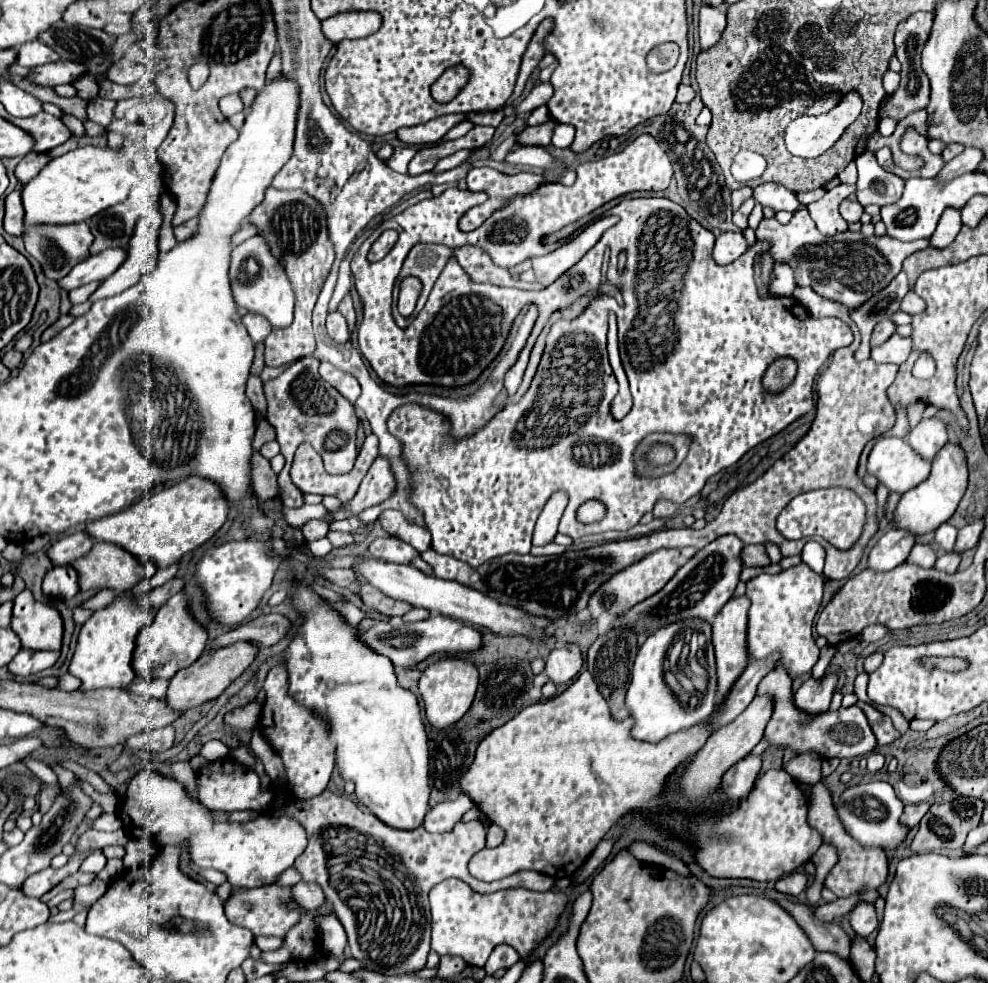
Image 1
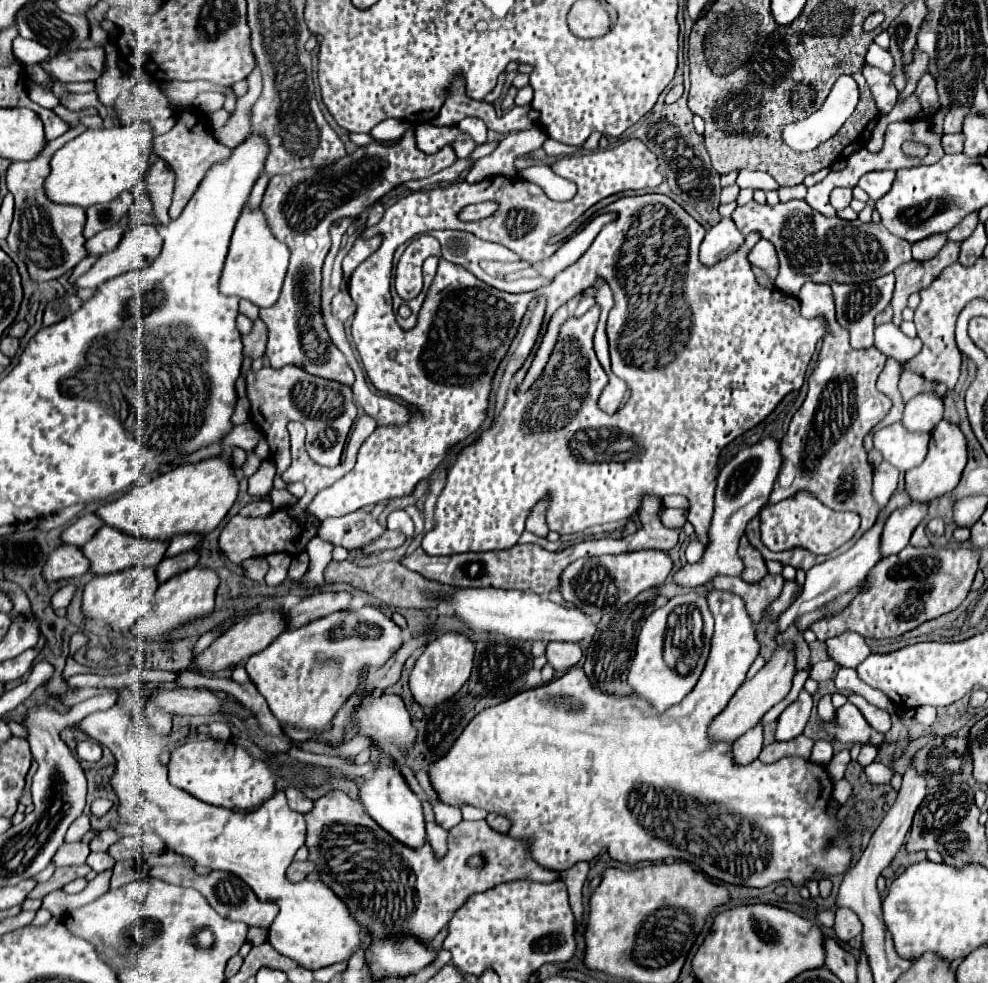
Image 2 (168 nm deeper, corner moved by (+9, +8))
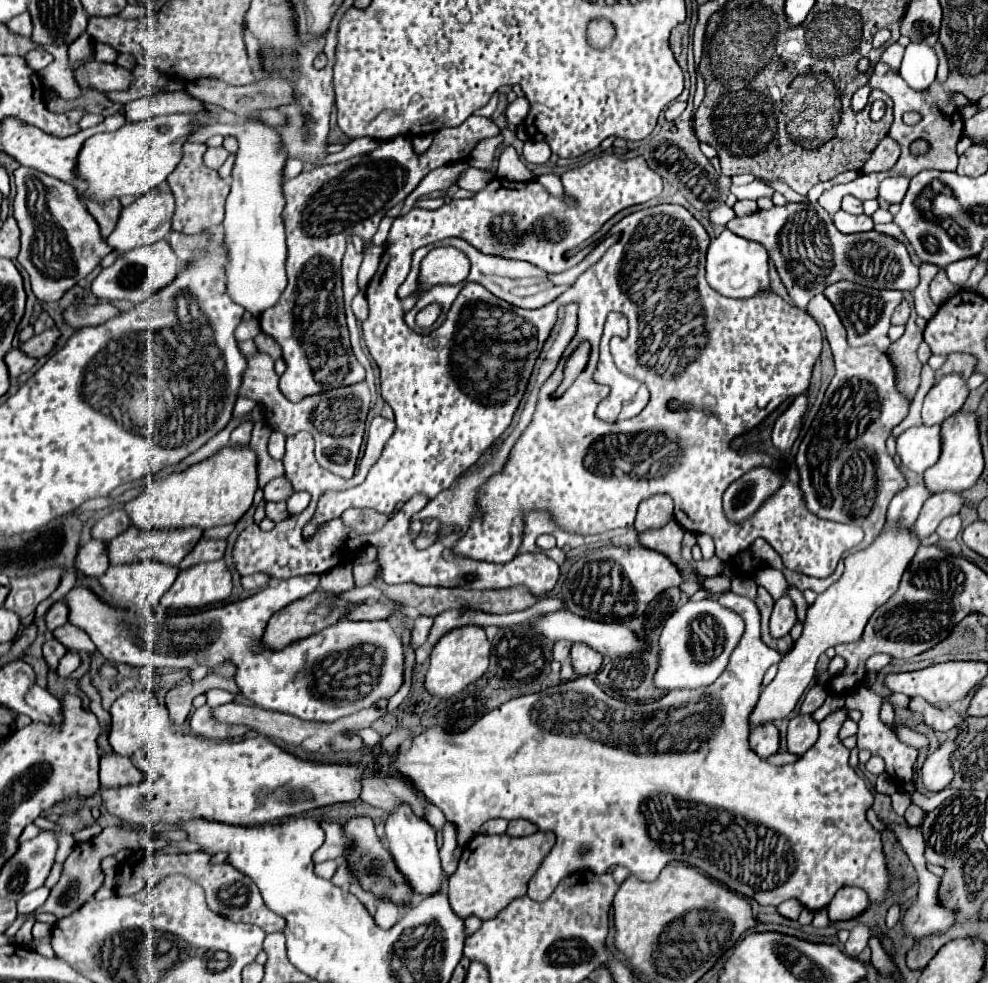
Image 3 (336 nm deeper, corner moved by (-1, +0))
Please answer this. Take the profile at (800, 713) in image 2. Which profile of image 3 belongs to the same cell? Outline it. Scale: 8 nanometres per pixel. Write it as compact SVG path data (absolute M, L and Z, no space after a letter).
M798 715L788 725L788 751L804 755L818 741L818 723L810 715Z

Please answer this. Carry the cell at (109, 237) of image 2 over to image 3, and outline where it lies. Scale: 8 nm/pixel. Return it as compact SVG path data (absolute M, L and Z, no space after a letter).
M152 189L150 193L144 193L142 197L138 197L132 205L124 207L120 213L120 221L116 225L116 229L110 233L110 237L106 239L108 245L120 253L126 253L130 249L136 247L144 247L150 243L156 243L160 239L166 237L166 233L170 233L170 225L172 225L172 215L174 215L176 203L170 191L160 191L160 189Z

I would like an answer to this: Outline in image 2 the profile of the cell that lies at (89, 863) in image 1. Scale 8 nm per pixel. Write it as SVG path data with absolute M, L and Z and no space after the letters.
M90 853L86 863L96 871L96 873L102 873L104 869L112 867L114 865L114 859L108 857L108 853Z

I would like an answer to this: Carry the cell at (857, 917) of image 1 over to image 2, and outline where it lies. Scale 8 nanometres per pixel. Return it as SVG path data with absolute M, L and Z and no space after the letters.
M836 909L836 935L840 941L850 941L862 933L862 923L852 909Z

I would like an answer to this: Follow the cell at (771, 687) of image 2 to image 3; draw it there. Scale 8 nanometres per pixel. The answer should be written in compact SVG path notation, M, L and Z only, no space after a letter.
M898 525L898 531L882 529L880 535L874 539L872 545L866 549L852 553L846 557L846 569L840 581L820 593L812 607L808 607L808 617L804 625L802 637L794 643L792 651L782 657L778 665L778 675L774 681L760 693L760 701L752 713L750 723L760 725L774 719L784 719L796 707L800 695L806 691L808 683L814 677L818 657L828 649L840 643L852 643L862 637L862 631L872 617L872 613L886 603L890 595L896 593L902 573L906 571L908 563L916 555L920 547L918 537L912 533L910 527Z

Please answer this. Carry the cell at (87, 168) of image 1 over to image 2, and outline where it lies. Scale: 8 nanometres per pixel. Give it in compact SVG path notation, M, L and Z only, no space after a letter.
M148 123L114 125L106 129L86 129L52 155L50 175L44 181L44 193L60 205L90 207L116 199L146 177L148 157L152 153L152 129Z

